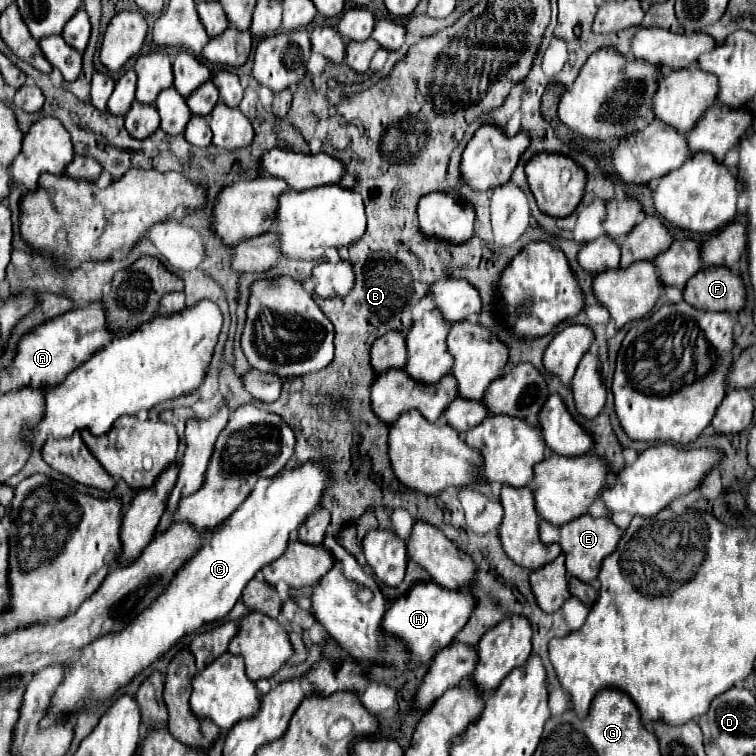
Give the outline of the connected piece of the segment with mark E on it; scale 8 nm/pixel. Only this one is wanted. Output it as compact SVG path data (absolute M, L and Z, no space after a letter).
M584 514L584 516L576 518L574 522L568 522L568 524L562 524L562 526L552 526L546 520L540 522L540 538L542 538L542 542L558 542L562 546L562 550L566 552L566 568L568 568L568 572L572 576L580 578L582 582L588 582L588 584L596 580L602 560L616 550L616 544L622 538L622 534L624 532L606 516L594 518L590 514Z

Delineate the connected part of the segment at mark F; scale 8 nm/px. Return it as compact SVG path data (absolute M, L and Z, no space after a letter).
M704 266L688 280L684 300L702 310L740 312L746 304L746 284L726 266Z

